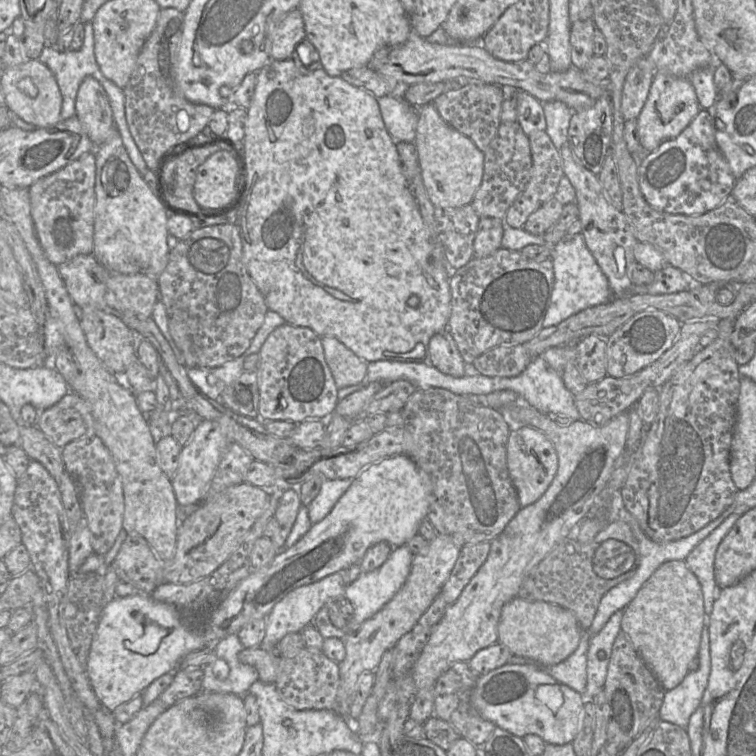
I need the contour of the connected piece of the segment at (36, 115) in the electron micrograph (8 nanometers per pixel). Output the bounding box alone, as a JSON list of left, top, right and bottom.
[1,59,62,128]

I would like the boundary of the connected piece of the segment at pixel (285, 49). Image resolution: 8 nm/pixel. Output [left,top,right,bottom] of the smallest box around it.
[271,8,306,59]

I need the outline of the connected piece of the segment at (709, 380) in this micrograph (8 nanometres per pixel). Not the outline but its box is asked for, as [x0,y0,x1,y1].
[620,319,742,542]

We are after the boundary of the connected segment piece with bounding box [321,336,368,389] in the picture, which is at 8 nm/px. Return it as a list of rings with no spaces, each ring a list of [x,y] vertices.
[[[332,336],[321,337],[325,360],[338,389],[360,384],[367,375],[367,363]]]

